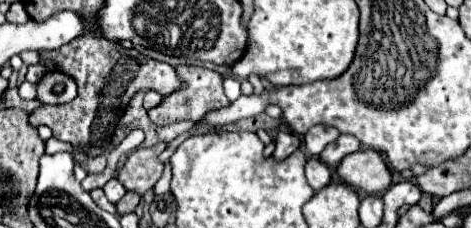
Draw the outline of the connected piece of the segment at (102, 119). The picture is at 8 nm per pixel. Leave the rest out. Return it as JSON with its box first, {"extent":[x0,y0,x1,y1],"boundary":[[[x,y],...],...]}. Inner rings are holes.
{"extent":[29,33,179,155],"boundary":[[[91,33],[77,37],[69,45],[63,45],[63,49],[49,53],[45,51],[41,55],[53,59],[59,71],[77,81],[79,95],[65,105],[41,105],[41,109],[33,111],[29,121],[35,127],[47,125],[55,139],[71,143],[85,155],[101,155],[105,149],[109,149],[115,125],[137,91],[155,89],[159,95],[169,95],[169,91],[179,87],[179,77],[171,65],[155,61],[155,67],[131,67],[127,49],[115,41],[107,41],[103,37],[99,39],[99,35]]]}

